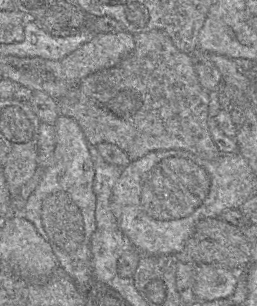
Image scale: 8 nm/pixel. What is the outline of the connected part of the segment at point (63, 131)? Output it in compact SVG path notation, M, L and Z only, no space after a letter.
M59 115L53 126L56 134L54 164L45 169L42 180L26 200L22 215L50 244L59 266L78 289L78 285L86 285L93 277L90 241L96 229L94 164L89 143L74 119Z

